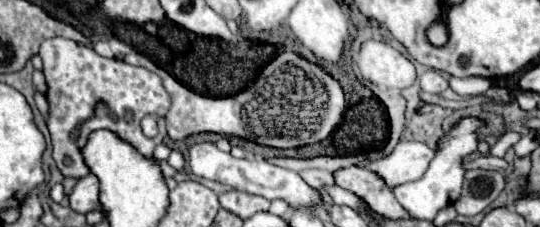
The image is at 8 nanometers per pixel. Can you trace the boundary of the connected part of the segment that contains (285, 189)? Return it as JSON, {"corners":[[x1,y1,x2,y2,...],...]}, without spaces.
{"corners":[[211,142,193,144,189,148,189,168,195,176,207,178,207,180,217,180,217,182,233,186,235,190,257,194,257,196,263,196,267,200,283,198,285,202,289,202,295,208,307,208,315,202,319,202,319,194,311,186,307,186,305,180,297,172,273,166,263,158,233,158,229,152,221,152]]}

